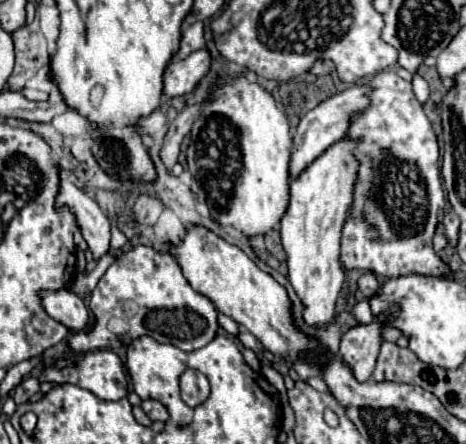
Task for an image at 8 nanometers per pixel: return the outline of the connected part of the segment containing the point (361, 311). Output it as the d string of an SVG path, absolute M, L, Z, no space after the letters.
M358 300L356 306L354 306L354 316L356 316L358 322L368 324L368 320L372 318L372 314L370 314L370 304L368 304L366 300Z

